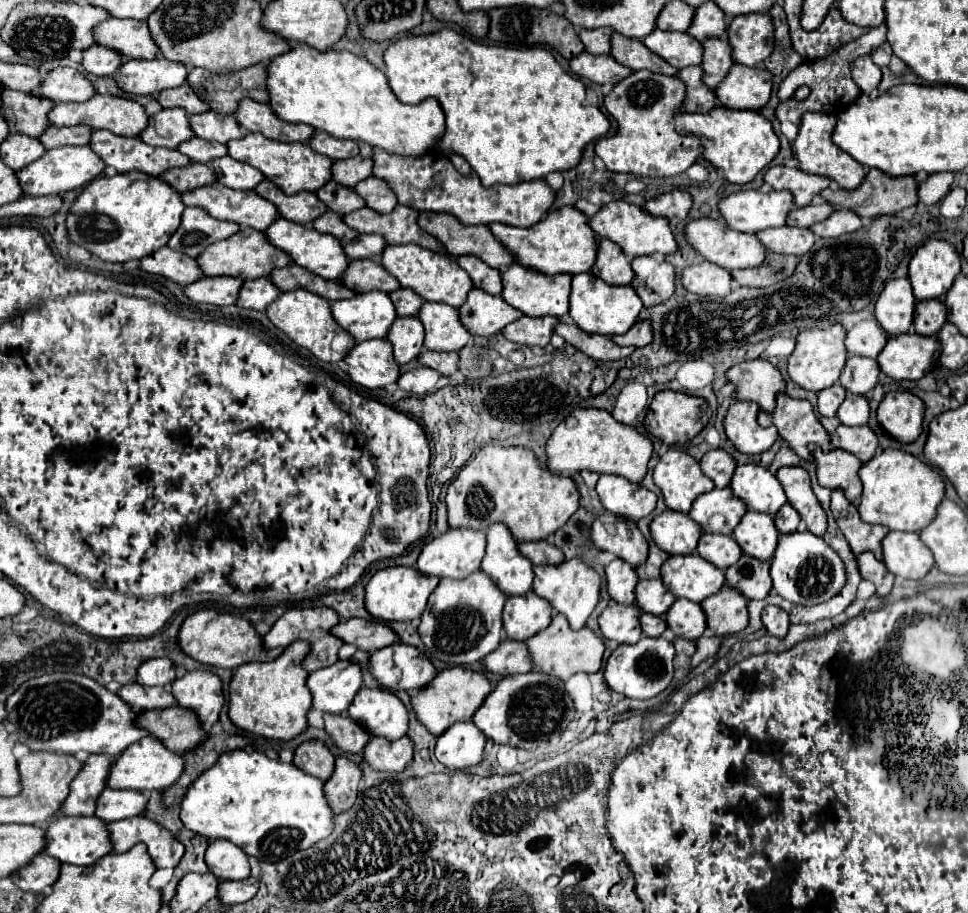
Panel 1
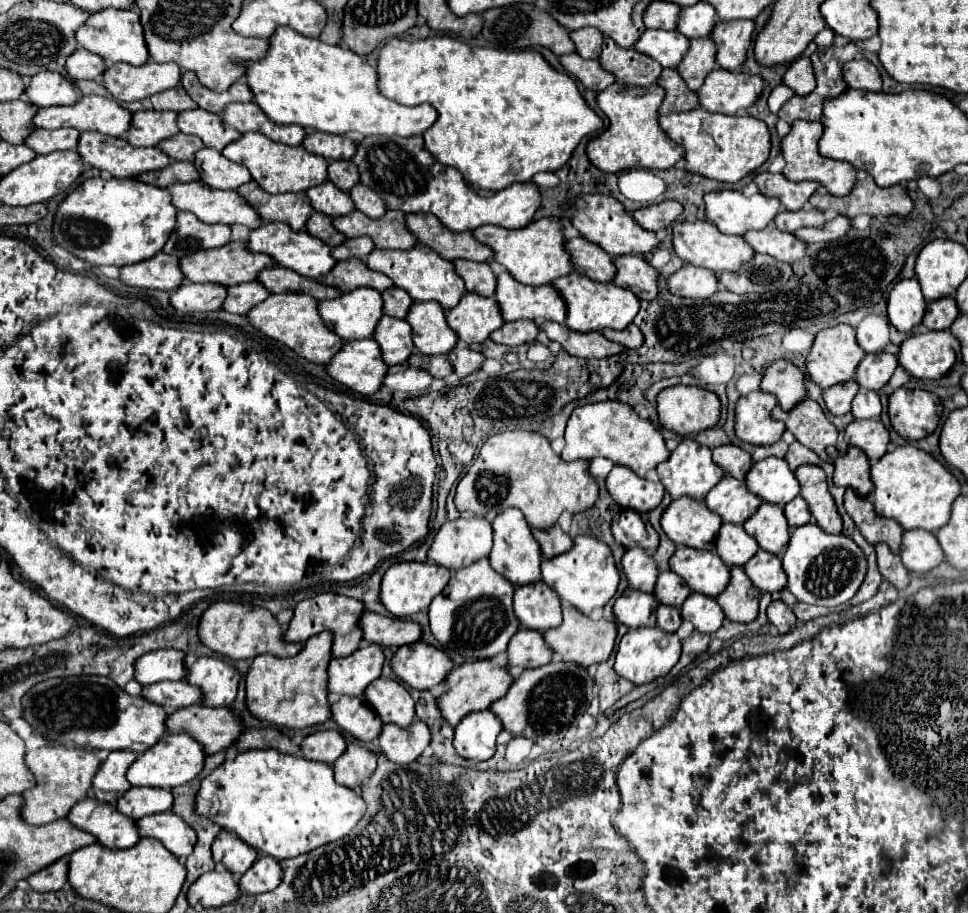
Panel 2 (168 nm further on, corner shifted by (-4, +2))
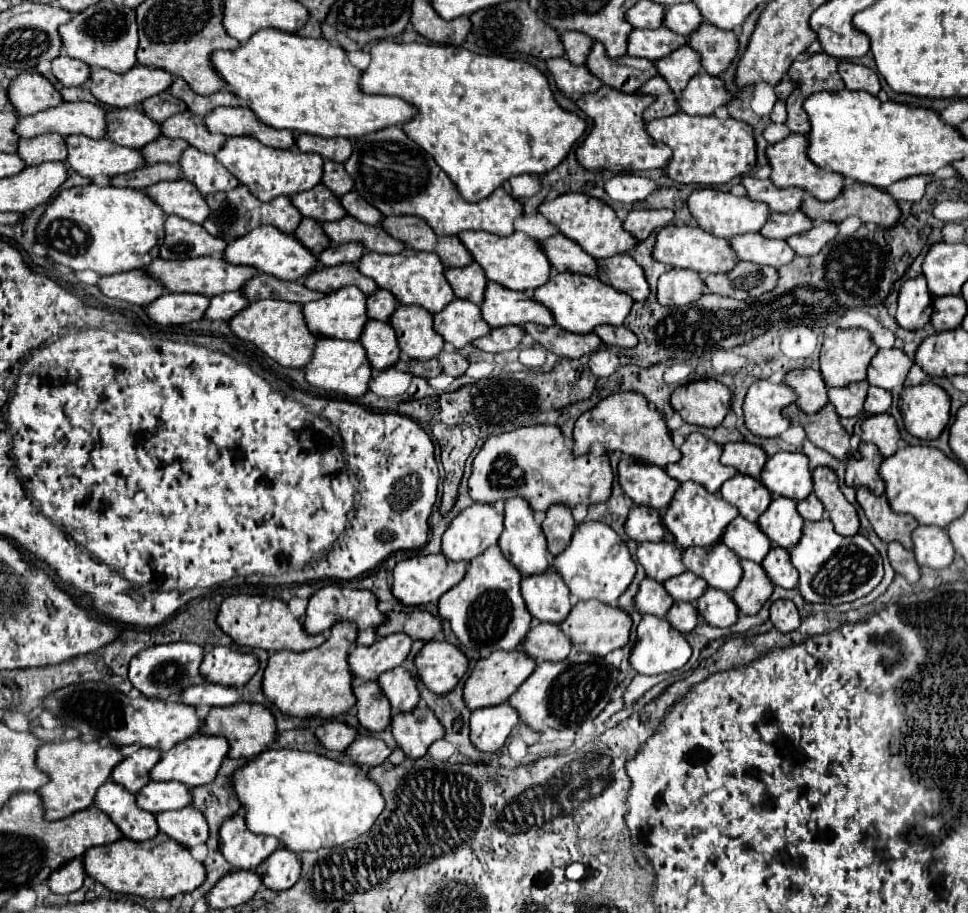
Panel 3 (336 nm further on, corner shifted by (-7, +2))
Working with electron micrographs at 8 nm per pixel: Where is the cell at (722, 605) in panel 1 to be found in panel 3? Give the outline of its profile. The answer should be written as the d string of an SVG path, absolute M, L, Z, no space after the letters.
M742 562L742 568L744 568L744 576L736 586L736 590L732 592L732 598L744 614L756 614L762 608L762 604L770 598L774 584L768 580L760 564Z

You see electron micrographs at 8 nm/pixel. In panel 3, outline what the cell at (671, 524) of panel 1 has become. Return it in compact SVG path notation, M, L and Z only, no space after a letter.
M684 482L676 490L676 494L666 510L664 524L674 534L676 542L682 548L690 548L690 546L704 546L706 548L706 546L714 546L718 540L722 540L726 526L736 516L738 516L738 508L730 506L722 496L706 492L706 488L698 486L698 482Z

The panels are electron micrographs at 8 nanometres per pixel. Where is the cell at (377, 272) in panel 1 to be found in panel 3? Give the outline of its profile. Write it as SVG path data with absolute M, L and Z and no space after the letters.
M338 264L330 268L318 266L318 270L314 270L314 274L308 274L302 284L310 290L318 290L324 294L340 290L344 286L358 286L366 296L378 290L378 286L370 278L362 276L354 264Z

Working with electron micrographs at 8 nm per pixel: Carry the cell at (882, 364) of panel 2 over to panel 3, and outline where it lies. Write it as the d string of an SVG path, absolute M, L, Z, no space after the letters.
M898 348L878 350L878 354L872 358L868 366L868 382L872 386L880 386L886 390L904 386L912 364L914 362L910 362L910 358Z

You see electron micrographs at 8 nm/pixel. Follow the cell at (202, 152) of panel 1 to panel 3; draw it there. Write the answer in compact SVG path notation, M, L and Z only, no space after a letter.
M166 136L156 138L140 152L144 156L144 164L158 164L158 162L178 162L182 152L188 148L186 140L170 140Z

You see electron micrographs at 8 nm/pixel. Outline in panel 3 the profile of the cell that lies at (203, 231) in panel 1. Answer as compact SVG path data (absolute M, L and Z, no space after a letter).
M168 216L164 222L164 242L160 256L164 260L186 260L198 256L222 256L226 242L212 238L200 224L178 216Z

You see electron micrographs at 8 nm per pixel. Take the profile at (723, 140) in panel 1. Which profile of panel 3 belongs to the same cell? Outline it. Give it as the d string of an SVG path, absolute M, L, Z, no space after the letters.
M676 112L674 116L648 122L646 132L656 142L664 142L672 148L674 156L666 166L666 176L680 184L726 184L750 172L756 164L756 142L752 128L734 118L720 120L716 116L688 116L684 112Z

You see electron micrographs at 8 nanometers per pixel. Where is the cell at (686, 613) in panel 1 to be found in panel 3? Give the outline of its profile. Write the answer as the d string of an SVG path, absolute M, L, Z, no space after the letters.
M708 588L698 598L696 608L698 608L700 616L712 626L732 626L740 616L740 610L734 604L732 596L728 592L716 590L716 588Z

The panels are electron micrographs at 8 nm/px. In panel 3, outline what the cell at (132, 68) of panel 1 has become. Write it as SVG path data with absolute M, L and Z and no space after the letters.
M140 64L126 74L114 74L110 70L96 68L88 80L92 96L100 104L114 108L138 106L146 98L164 92L172 84L172 76L168 72Z

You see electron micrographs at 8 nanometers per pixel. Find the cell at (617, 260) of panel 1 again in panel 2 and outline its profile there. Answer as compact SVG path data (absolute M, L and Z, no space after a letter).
M577 236L567 242L567 250L571 254L571 262L575 270L597 282L613 282L615 262L603 248Z

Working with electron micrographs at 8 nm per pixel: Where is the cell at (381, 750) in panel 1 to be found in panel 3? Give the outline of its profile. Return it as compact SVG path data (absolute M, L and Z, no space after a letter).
M414 708L408 714L398 712L396 716L392 716L392 734L394 734L398 746L406 752L406 756L416 760L416 758L422 758L428 752L432 742L444 738L446 732L444 732L444 726L438 722L436 714L430 708Z

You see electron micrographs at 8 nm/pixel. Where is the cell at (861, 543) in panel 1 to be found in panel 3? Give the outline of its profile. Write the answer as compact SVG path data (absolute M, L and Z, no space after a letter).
M860 486L856 498L870 520L874 532L884 540L898 540L904 548L912 548L912 530L918 526L916 518L910 514L894 514L890 510L886 496L874 496L866 486Z

